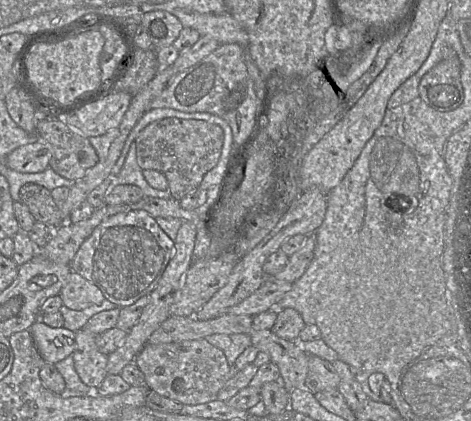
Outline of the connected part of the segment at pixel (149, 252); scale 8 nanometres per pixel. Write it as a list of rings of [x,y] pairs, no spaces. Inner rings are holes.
[[[131,210],[115,214],[101,224],[82,243],[70,266],[72,271],[82,275],[95,284],[103,293],[105,299],[116,304],[118,307],[126,307],[135,303],[145,295],[149,295],[156,287],[163,275],[174,252],[174,240],[161,229],[145,210]]]

